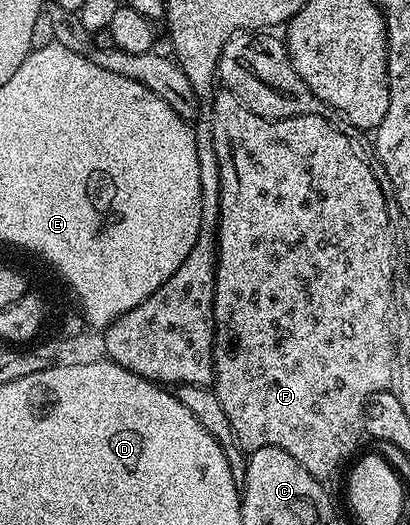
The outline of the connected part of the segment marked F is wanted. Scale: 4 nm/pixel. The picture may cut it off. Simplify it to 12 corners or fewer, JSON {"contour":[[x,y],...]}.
{"contour":[[226,87],[213,388],[333,476],[393,381],[374,171]]}

